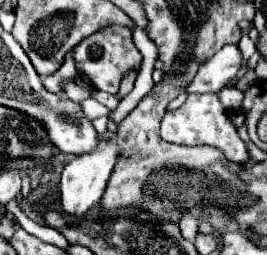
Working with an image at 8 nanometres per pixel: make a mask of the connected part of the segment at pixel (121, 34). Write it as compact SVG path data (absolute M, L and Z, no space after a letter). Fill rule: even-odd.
M109 25L93 35L89 35L87 39L81 41L81 45L75 47L75 63L77 63L77 71L87 73L93 83L107 93L117 93L121 79L129 73L129 71L139 71L143 57L139 53L139 49L133 43L133 35L131 29L123 27L123 25Z

